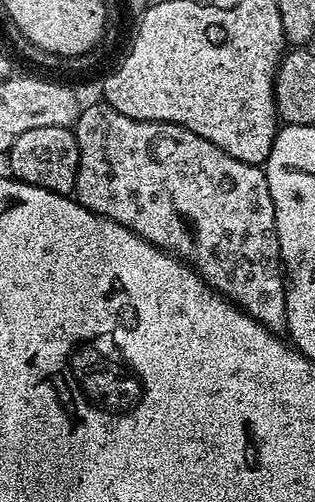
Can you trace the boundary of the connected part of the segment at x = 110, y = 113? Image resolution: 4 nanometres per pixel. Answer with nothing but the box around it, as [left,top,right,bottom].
[73,104,287,332]

